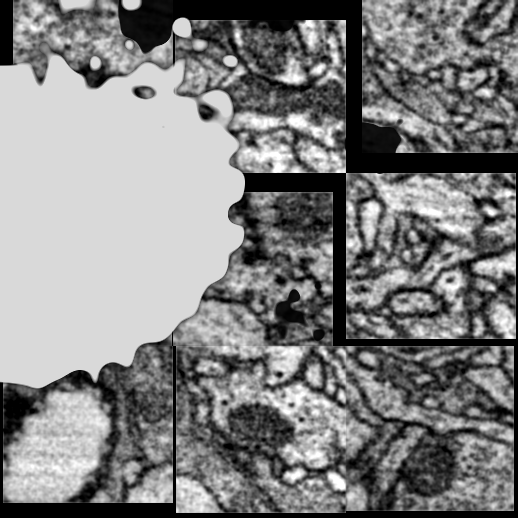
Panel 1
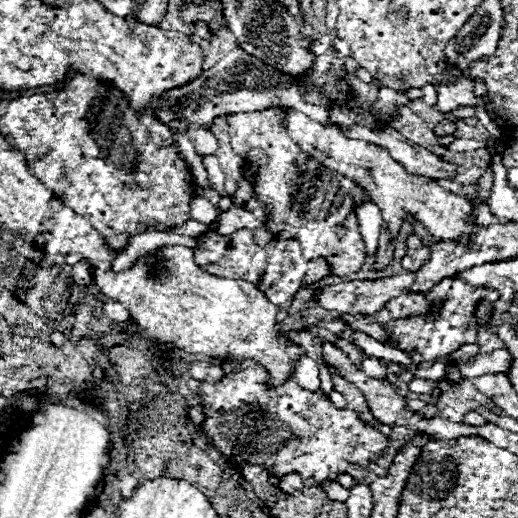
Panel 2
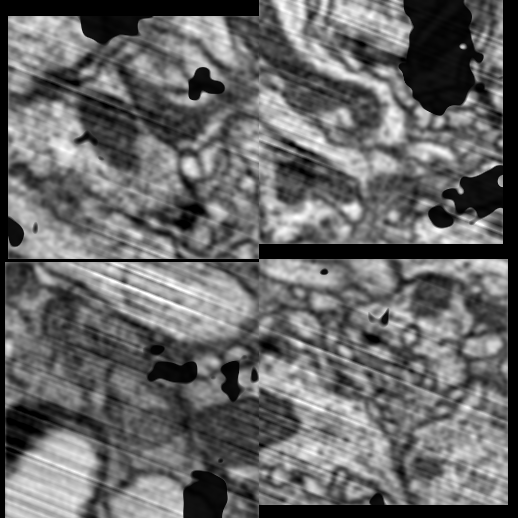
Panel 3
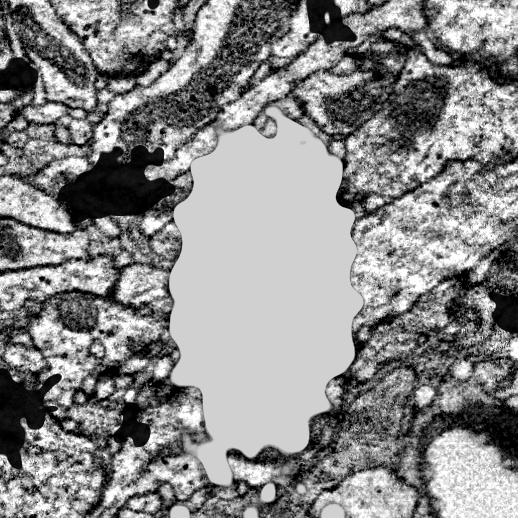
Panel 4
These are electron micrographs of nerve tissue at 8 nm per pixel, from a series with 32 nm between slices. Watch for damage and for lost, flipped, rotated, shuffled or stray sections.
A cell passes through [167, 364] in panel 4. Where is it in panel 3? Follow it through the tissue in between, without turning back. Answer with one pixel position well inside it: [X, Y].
[345, 354]

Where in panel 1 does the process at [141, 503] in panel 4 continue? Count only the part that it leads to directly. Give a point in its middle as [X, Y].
[356, 500]

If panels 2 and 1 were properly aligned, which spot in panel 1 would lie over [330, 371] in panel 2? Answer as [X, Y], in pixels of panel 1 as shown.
[333, 365]

